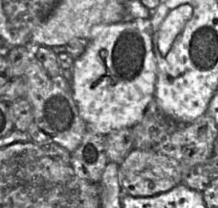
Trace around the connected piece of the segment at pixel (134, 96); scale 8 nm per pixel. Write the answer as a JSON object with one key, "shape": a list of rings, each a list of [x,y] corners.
{"shape":[[[133,19],[128,22],[95,26],[87,40],[84,53],[74,60],[71,79],[73,99],[87,128],[95,133],[107,136],[122,128],[132,128],[142,119],[146,107],[154,98],[157,67],[152,38],[142,26],[142,22]]]}

